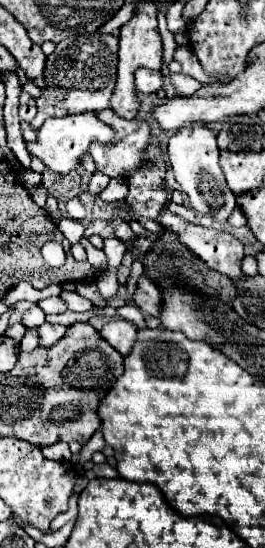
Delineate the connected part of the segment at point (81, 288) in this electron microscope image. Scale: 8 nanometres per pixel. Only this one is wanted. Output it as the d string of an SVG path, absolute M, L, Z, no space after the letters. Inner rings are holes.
M79 282L75 292L79 292L79 296L83 296L83 298L91 300L97 308L105 308L105 306L107 306L107 300L101 300L101 298L99 298L97 284L95 284L95 282Z

